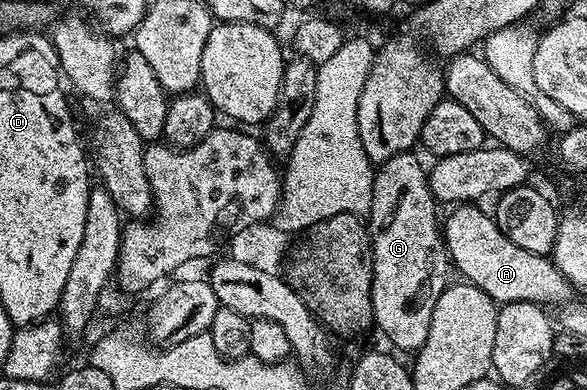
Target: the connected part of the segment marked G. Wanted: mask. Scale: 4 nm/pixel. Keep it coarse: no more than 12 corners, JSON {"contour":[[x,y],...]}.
{"contour":[[375,170],[374,325],[420,350],[450,284],[429,170]]}

